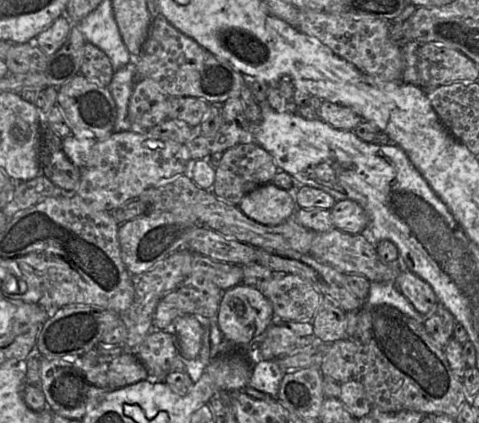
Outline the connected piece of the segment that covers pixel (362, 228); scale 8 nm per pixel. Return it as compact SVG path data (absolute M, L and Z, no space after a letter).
M336 201L330 212L334 228L353 235L367 233L368 216L356 201Z

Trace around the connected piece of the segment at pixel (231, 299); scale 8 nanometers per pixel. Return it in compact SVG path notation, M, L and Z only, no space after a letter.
M239 284L222 293L215 323L224 339L235 347L258 345L267 329L276 321L270 301L257 289Z

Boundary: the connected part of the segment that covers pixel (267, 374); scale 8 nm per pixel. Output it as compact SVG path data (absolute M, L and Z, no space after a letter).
M257 359L252 365L247 387L276 399L284 374L276 360Z

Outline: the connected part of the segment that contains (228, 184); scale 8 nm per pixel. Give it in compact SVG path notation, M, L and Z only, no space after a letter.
M254 141L242 142L216 158L215 181L210 190L222 201L238 206L245 195L264 184L272 183L279 171L273 157Z

